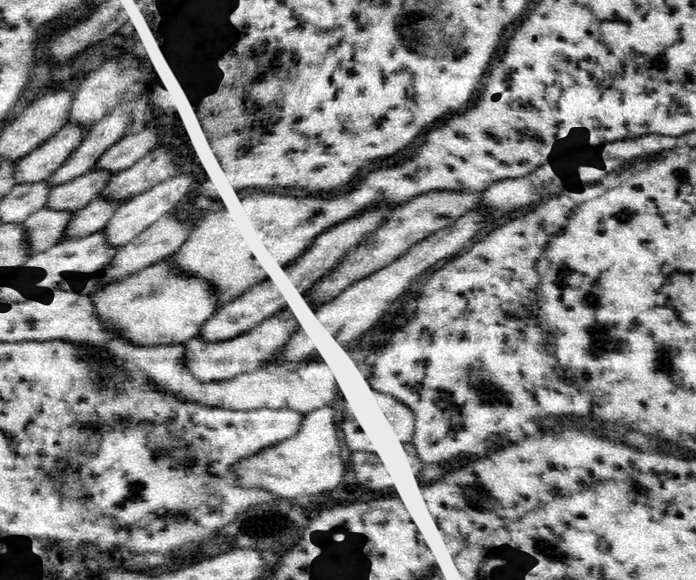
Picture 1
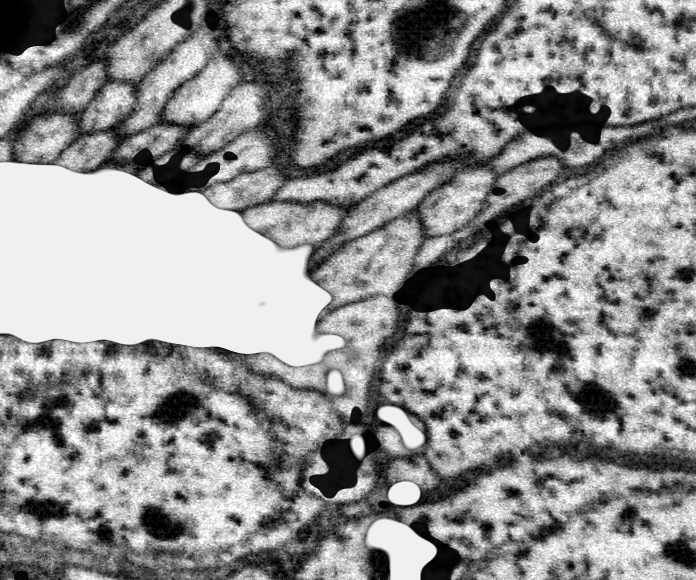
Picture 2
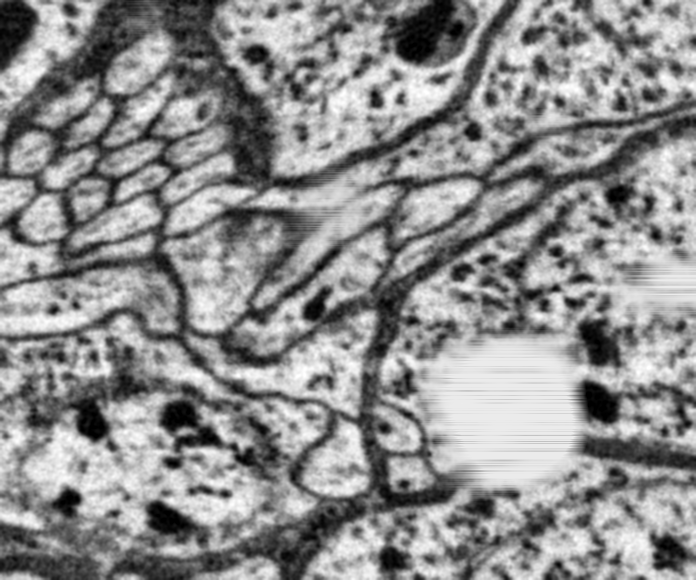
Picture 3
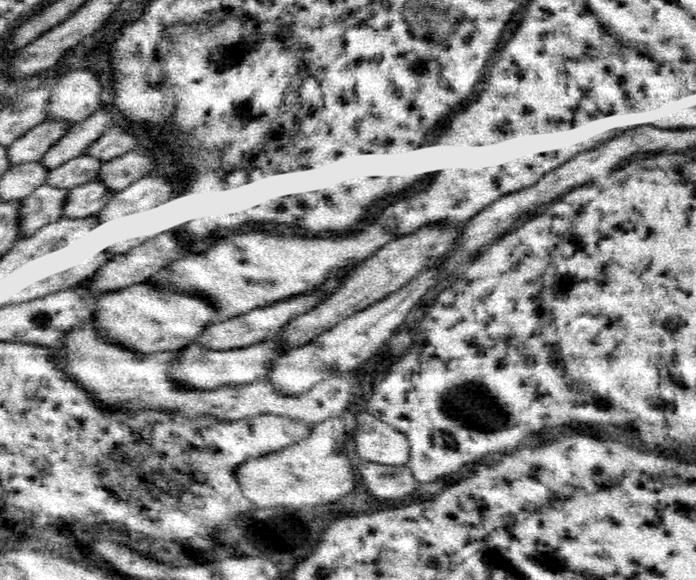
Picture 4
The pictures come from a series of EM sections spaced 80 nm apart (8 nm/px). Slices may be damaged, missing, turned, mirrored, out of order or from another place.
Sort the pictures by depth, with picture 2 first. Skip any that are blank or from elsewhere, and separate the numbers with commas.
2, 3, 1, 4

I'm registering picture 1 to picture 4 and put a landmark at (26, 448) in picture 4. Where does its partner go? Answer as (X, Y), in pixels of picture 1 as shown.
(19, 457)

